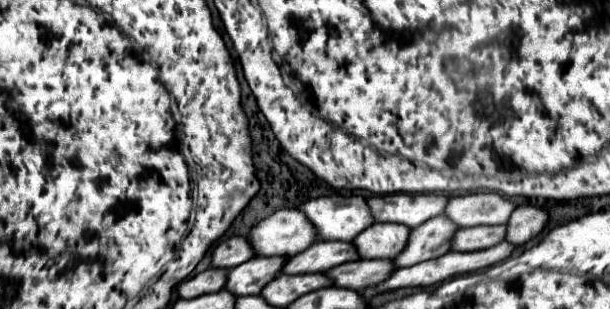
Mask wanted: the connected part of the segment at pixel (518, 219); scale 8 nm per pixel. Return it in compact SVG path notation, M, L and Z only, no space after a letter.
M536 205L518 207L508 221L506 241L514 243L514 245L524 245L526 241L530 241L538 233L542 233L542 229L548 225L548 219L550 219L550 215L542 207L536 207Z

